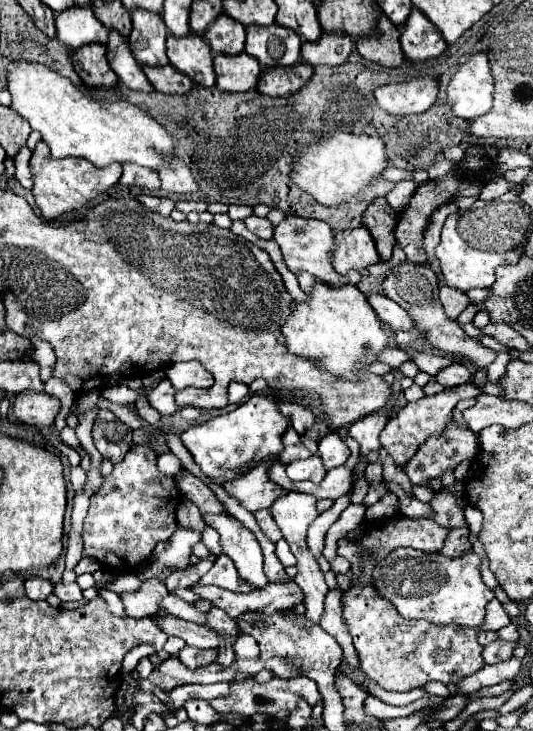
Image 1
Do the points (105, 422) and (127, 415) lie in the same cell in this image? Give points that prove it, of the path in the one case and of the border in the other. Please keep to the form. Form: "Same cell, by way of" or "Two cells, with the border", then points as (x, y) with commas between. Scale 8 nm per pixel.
Two cells, with the border (98, 409), (108, 409), (108, 411), (111, 411), (122, 423), (125, 423), (130, 429), (133, 430)

